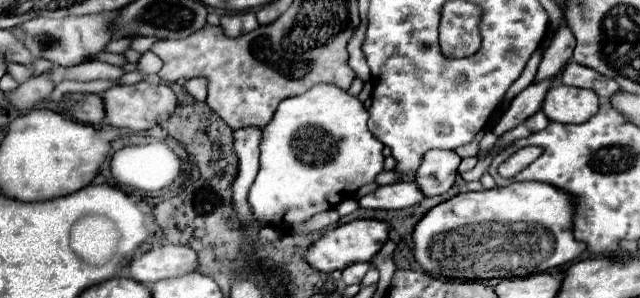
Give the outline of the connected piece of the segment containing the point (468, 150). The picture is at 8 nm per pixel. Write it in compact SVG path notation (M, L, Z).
M480 131L476 137L474 137L474 141L472 143L468 143L468 145L464 145L464 147L460 147L460 149L454 149L460 157L474 157L474 155L478 155L478 143L480 143L480 139L484 137L484 131Z

